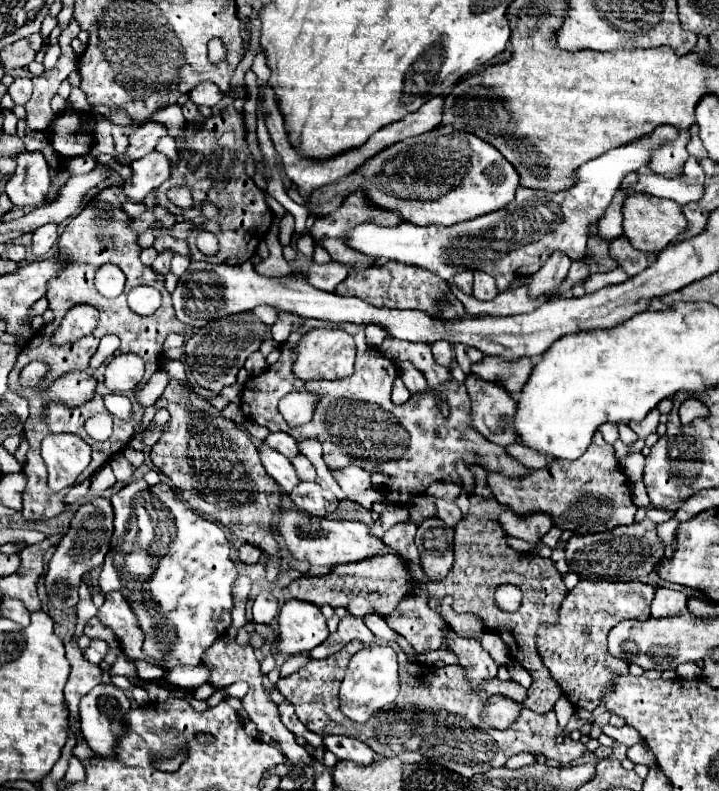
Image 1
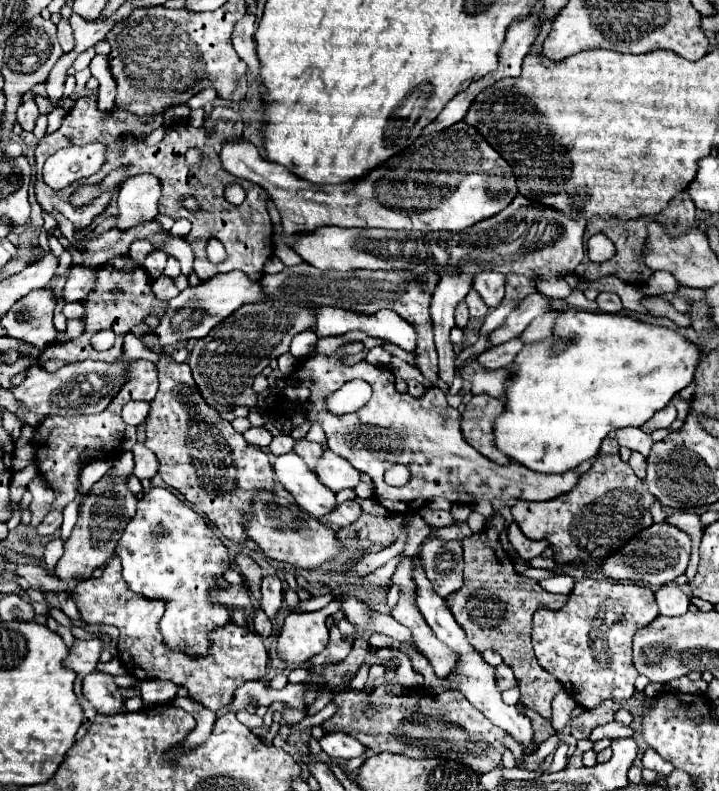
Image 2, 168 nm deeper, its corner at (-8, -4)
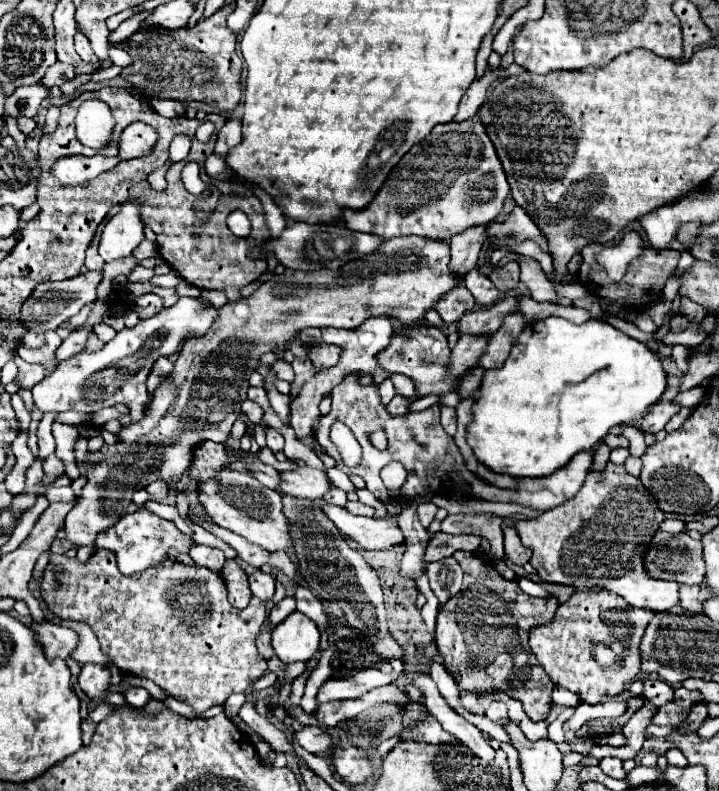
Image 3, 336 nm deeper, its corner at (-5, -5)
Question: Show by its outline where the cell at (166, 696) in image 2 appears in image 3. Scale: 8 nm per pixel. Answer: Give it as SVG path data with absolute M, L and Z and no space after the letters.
M130 687L130 689L126 689L124 697L126 697L126 703L136 707L136 709L144 707L150 701L150 693L146 689L142 689L142 687Z

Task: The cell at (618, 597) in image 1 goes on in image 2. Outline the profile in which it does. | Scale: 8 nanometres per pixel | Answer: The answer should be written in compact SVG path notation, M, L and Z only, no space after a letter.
M585 578L575 582L567 604L561 610L537 610L533 614L533 648L539 666L553 674L565 692L579 706L591 710L605 700L623 702L635 694L635 678L639 676L631 656L633 634L653 622L659 610L653 592L643 586L623 586Z

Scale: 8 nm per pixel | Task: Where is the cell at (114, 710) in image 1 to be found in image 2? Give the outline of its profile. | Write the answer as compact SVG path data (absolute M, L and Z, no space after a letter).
M93 670L89 678L83 678L83 696L97 708L99 714L117 714L123 706L121 692L111 674Z

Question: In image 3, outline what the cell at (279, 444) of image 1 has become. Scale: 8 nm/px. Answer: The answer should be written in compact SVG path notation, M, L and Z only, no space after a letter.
M270 429L270 431L268 431L266 441L268 441L268 447L270 447L274 453L278 453L278 451L284 449L284 437L282 437L276 429Z

